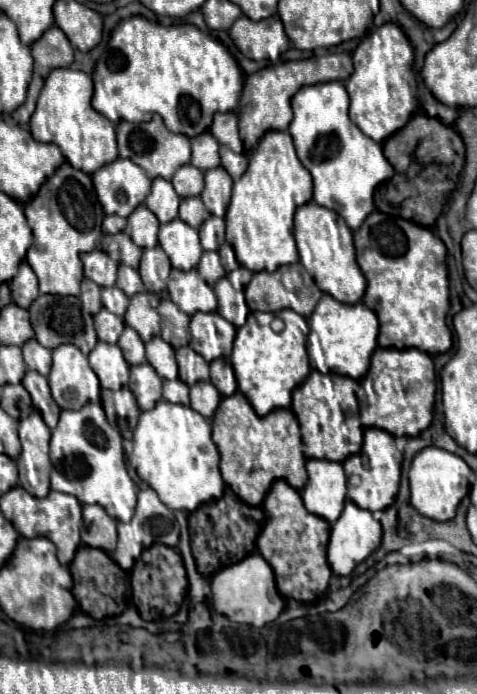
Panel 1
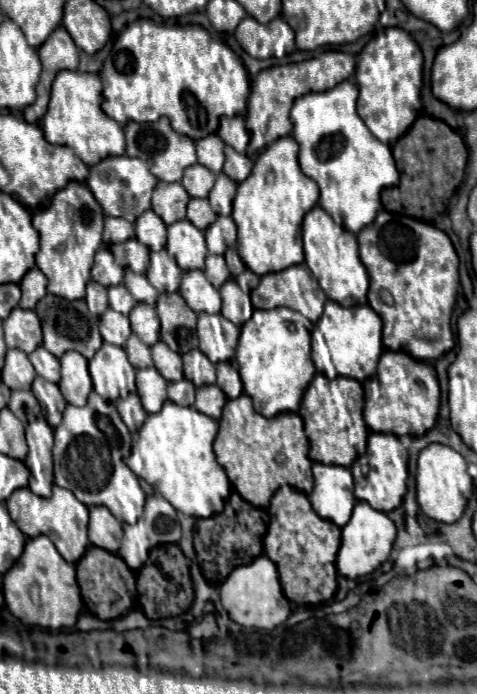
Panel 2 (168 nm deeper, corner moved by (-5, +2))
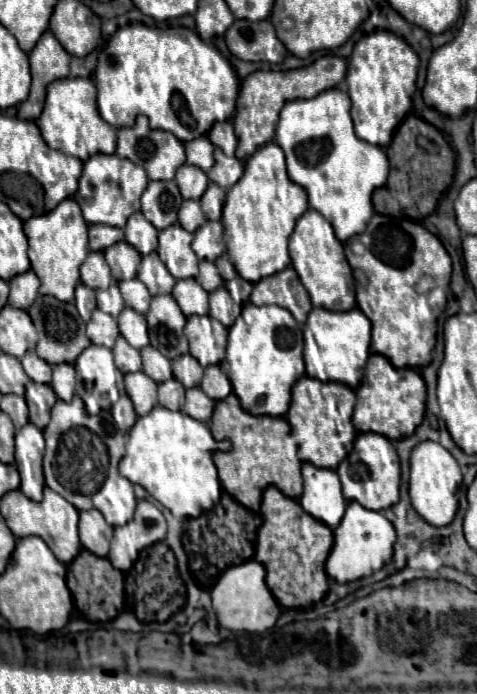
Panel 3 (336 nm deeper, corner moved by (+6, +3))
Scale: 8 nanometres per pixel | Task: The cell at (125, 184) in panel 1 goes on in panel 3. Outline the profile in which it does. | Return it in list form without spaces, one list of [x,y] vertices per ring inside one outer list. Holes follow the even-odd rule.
[[[95,154],[83,162],[83,174],[79,178],[77,190],[77,204],[81,204],[81,212],[89,224],[109,224],[123,228],[127,218],[139,212],[141,194],[147,188],[147,174],[141,166],[133,164],[131,160],[119,158],[115,154]]]

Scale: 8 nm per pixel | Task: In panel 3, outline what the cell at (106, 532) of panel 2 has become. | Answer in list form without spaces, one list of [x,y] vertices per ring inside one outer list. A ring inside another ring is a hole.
[[[99,510],[79,512],[79,538],[83,548],[97,556],[107,556],[109,540],[113,536],[113,528],[105,522]]]

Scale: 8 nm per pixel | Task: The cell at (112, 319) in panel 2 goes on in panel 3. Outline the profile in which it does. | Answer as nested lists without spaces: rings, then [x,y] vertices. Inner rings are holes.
[[[99,308],[93,312],[93,318],[87,322],[87,336],[93,344],[97,346],[105,346],[105,348],[113,348],[117,336],[119,336],[119,328],[117,328],[117,320],[105,312],[101,312]]]

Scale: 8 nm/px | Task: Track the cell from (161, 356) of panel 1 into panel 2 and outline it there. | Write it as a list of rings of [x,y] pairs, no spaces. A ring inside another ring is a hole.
[[[158,341],[156,345],[152,345],[152,359],[154,359],[154,367],[166,381],[184,379],[180,355],[174,353],[172,349],[168,349],[168,345],[164,345],[164,341]]]

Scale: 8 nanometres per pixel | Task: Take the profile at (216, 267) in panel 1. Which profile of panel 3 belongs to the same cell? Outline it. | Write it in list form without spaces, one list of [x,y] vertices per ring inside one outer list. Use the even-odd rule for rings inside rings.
[[[201,260],[199,262],[199,276],[197,276],[197,280],[207,292],[213,292],[215,288],[219,288],[223,284],[223,278],[219,276],[217,266],[213,262],[209,262],[209,260]]]

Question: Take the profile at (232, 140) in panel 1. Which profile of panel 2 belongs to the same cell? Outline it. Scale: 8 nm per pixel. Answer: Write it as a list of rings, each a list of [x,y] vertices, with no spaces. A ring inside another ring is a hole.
[[[222,117],[218,137],[234,147],[238,153],[244,153],[248,147],[248,131],[244,127],[244,117]]]

